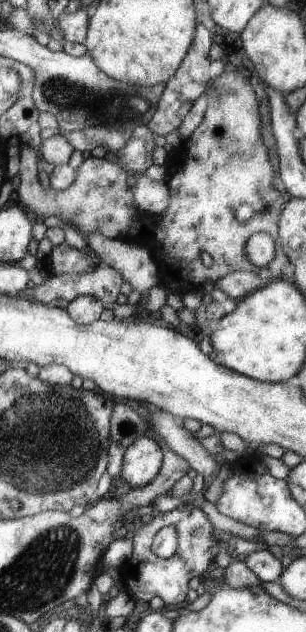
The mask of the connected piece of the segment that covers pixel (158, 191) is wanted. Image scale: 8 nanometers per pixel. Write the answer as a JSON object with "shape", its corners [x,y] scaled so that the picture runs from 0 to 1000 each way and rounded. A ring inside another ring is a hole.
{"shape":[[[471,274],[448,280],[428,302],[454,335],[529,342],[556,321],[556,299],[539,283],[497,285]]]}

